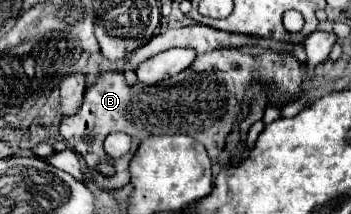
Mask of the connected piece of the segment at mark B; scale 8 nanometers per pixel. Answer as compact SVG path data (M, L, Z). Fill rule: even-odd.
M221 48L213 52L205 52L197 56L195 70L187 68L179 72L177 76L171 76L169 80L163 80L155 86L129 86L125 82L123 72L119 70L103 70L99 72L97 80L87 86L85 102L81 110L75 116L69 116L61 122L59 130L63 140L67 140L77 154L83 156L91 180L99 184L105 190L123 188L129 182L129 160L133 158L131 152L137 150L137 146L155 134L187 134L201 142L211 158L217 158L223 150L225 138L231 132L233 122L237 120L241 112L241 98L245 94L247 82L251 78L255 82L265 82L275 86L277 90L295 96L303 82L303 70L305 66L291 54L275 54L267 50L265 54L253 58L243 54L239 48ZM85 132L93 132L95 140L87 142L83 138ZM111 132L125 132L131 136L131 150L123 156L113 160L113 166L117 174L113 178L101 176L95 168L99 160L107 160L103 152L103 140Z

